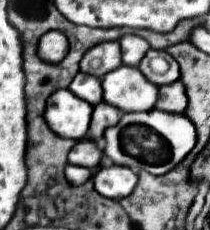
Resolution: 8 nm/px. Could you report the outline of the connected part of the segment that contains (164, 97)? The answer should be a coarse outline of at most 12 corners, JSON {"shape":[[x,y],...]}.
{"shape":[[184,85],[160,87],[156,109],[184,113]]}

